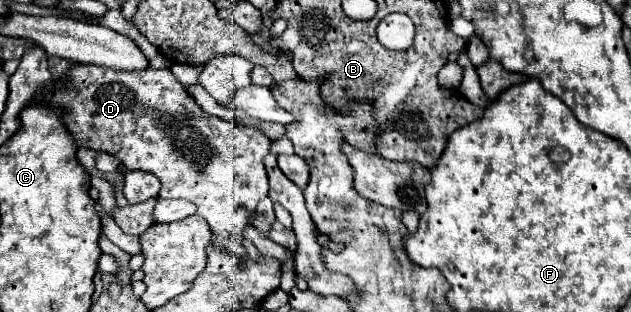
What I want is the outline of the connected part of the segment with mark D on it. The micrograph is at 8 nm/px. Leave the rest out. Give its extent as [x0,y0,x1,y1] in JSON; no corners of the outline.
[49,64,269,262]

